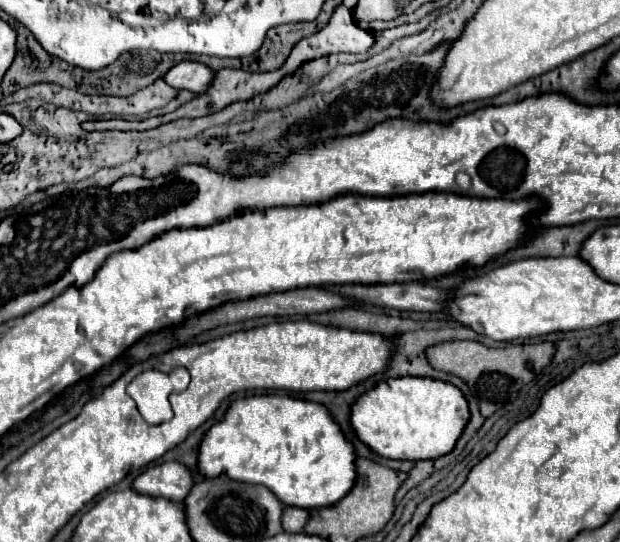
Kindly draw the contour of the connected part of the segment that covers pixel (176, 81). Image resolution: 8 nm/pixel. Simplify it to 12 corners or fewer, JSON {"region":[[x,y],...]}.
{"region":[[190,60],[172,66],[162,76],[172,88],[200,94],[214,72]]}

